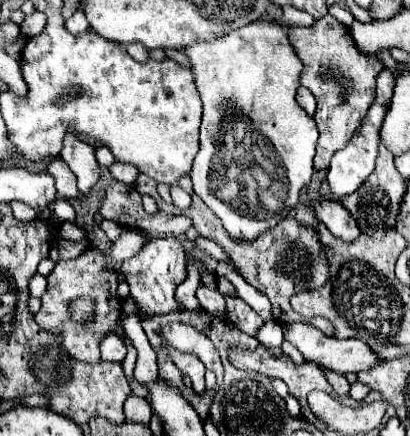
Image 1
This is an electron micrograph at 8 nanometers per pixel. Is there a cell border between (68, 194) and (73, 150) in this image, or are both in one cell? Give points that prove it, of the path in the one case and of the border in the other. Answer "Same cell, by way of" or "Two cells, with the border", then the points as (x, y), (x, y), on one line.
Two cells, with the border (60, 157), (67, 163), (67, 166), (69, 166), (71, 172), (73, 172), (73, 174), (76, 176), (77, 186), (79, 192), (81, 192), (82, 195)

